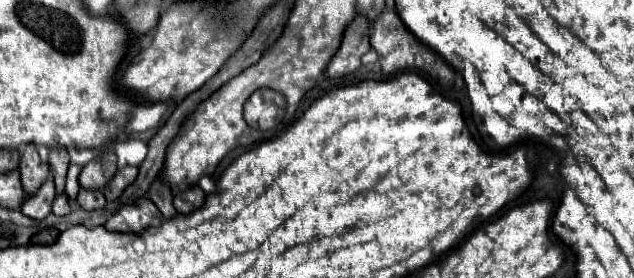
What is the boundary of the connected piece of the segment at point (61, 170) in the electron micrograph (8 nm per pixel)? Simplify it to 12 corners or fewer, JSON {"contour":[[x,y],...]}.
{"contour":[[51,149],[49,165],[55,171],[57,193],[65,191],[69,167],[67,149]]}

